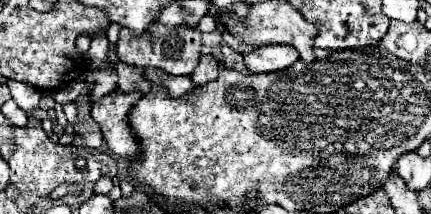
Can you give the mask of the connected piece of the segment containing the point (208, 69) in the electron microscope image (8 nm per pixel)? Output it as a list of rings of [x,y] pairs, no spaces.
[[[202,56],[196,72],[192,74],[192,82],[194,82],[196,86],[200,86],[200,84],[206,84],[206,82],[210,82],[210,80],[216,80],[218,70],[220,70],[218,60],[214,60],[212,56]]]

